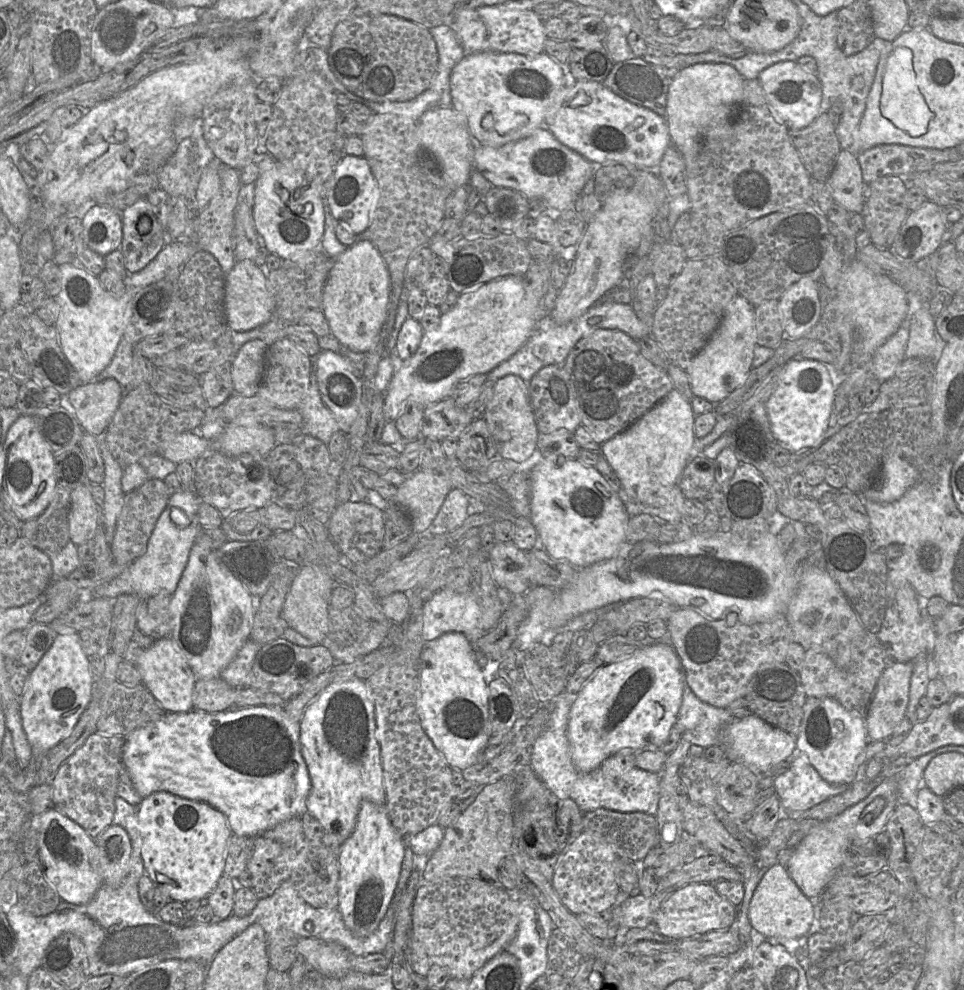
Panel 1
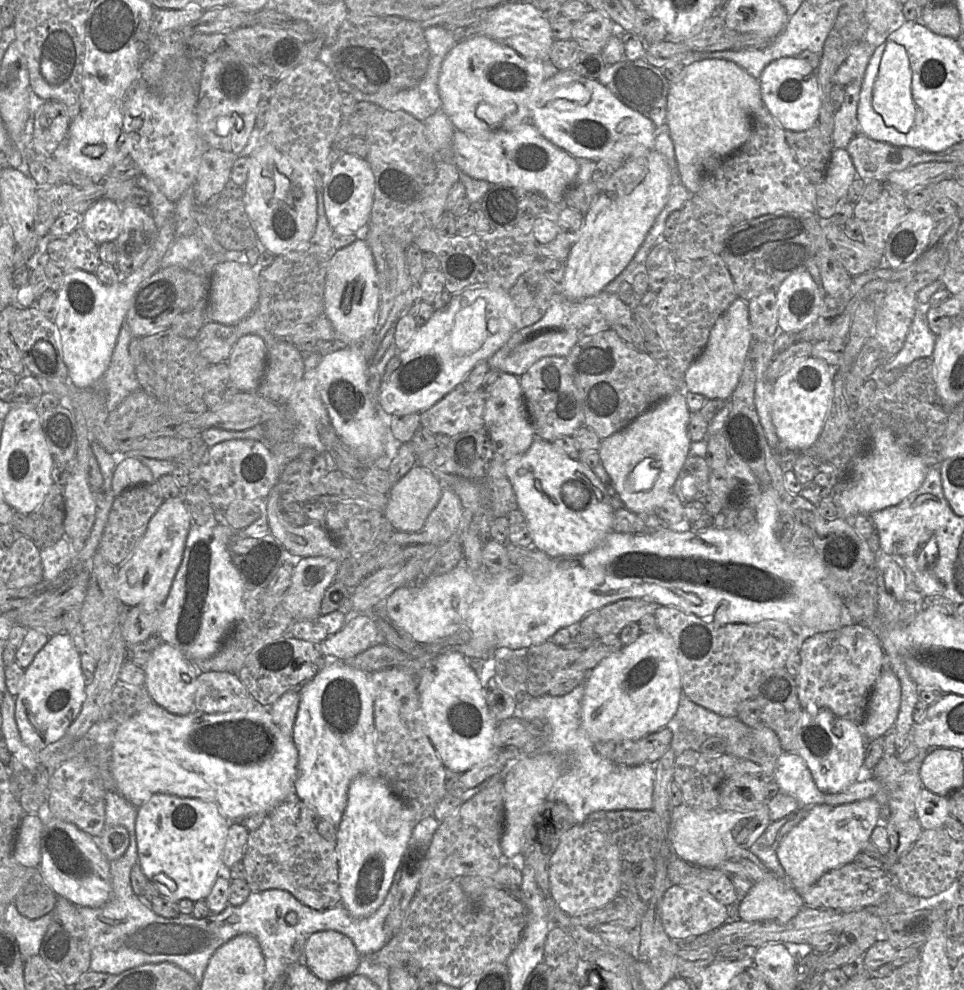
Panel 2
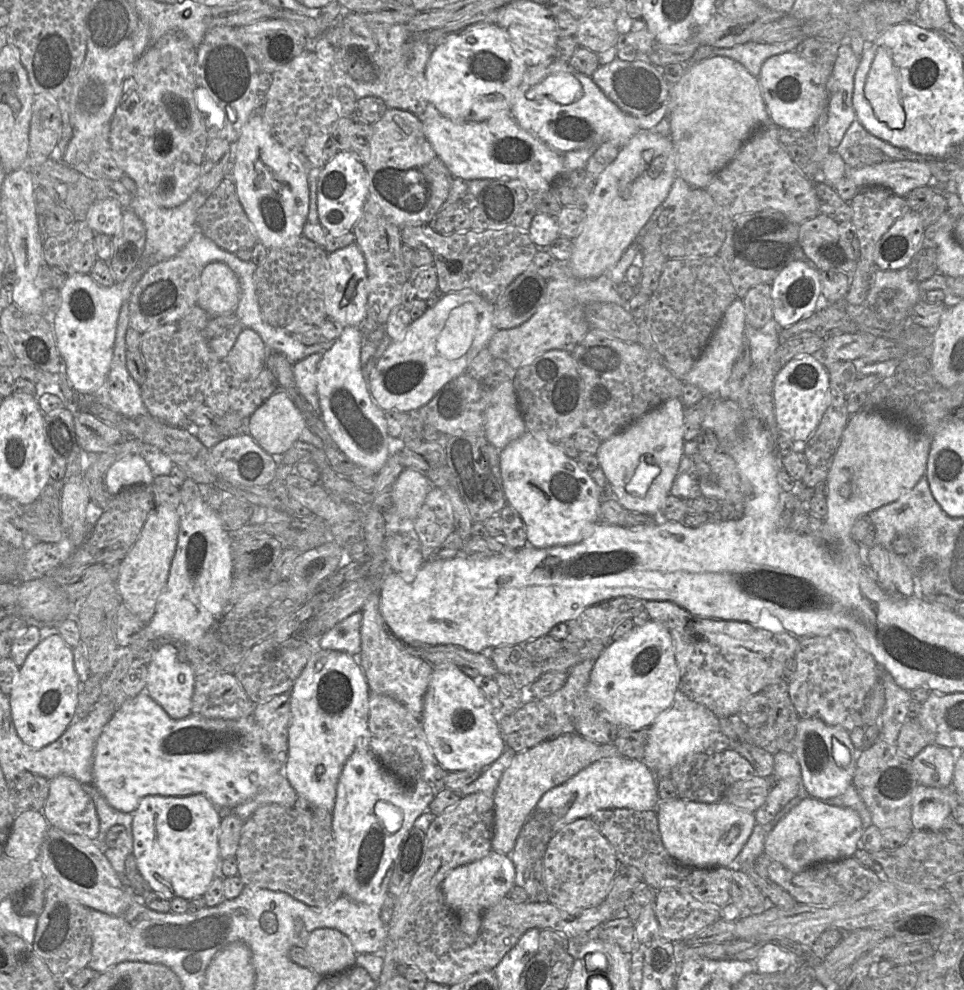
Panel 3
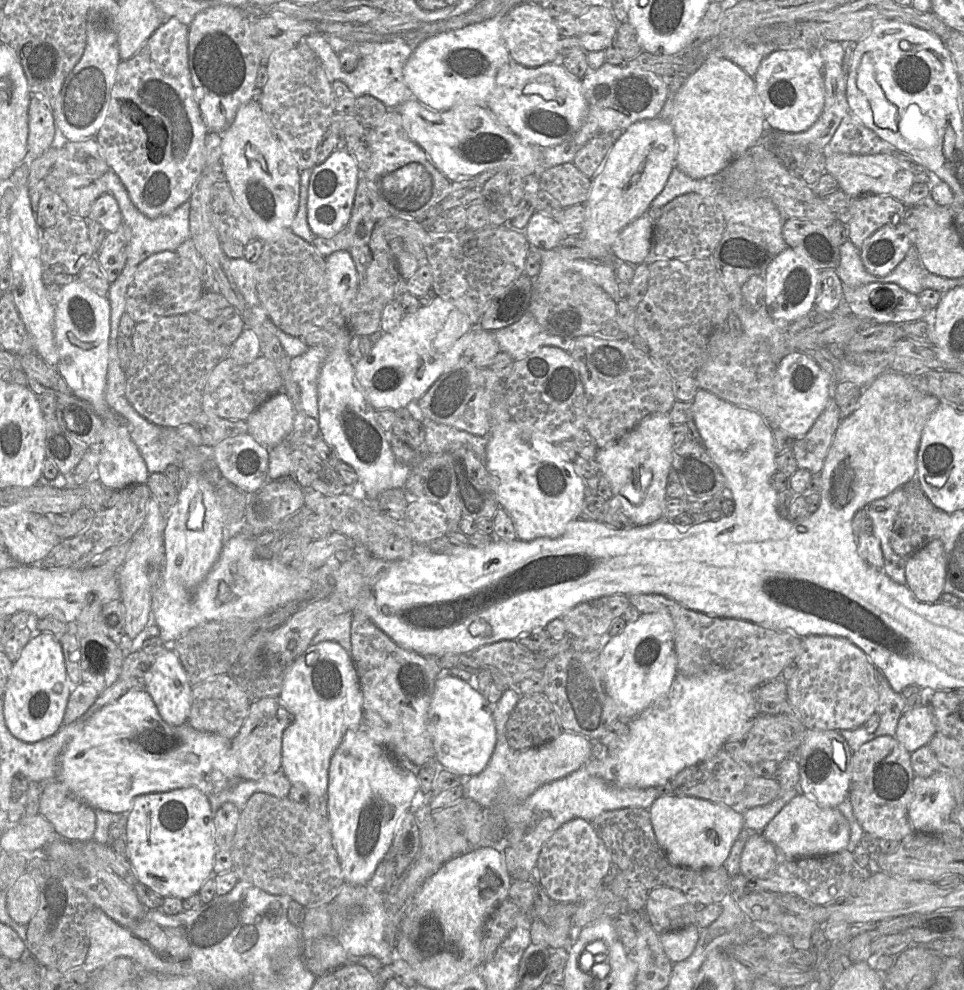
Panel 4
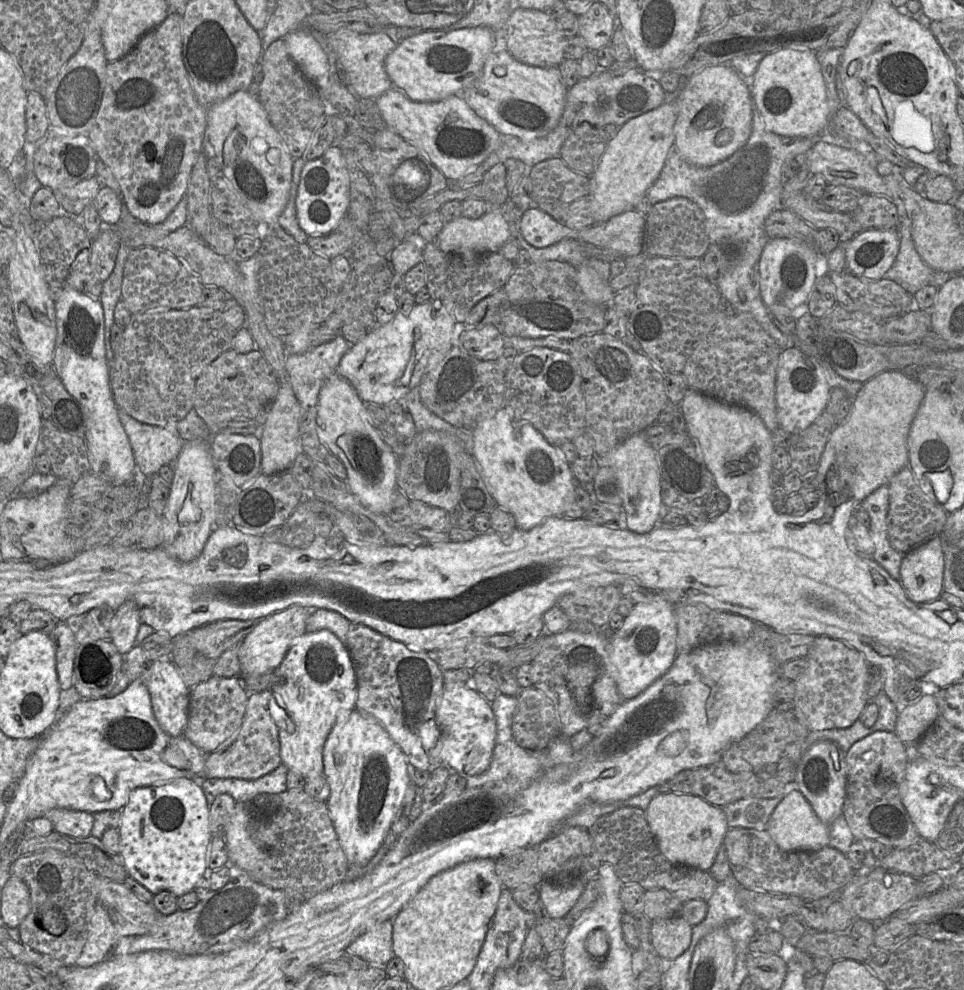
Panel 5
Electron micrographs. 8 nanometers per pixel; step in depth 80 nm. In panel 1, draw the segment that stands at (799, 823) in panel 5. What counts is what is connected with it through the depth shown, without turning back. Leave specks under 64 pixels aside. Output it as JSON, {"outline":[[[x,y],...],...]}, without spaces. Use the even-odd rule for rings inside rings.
{"outline":[[[895,777],[880,781],[863,800],[827,820],[818,820],[801,841],[792,849],[787,859],[787,871],[801,890],[811,900],[818,900],[829,881],[839,873],[853,839],[869,839],[885,831],[890,815],[900,803]]]}

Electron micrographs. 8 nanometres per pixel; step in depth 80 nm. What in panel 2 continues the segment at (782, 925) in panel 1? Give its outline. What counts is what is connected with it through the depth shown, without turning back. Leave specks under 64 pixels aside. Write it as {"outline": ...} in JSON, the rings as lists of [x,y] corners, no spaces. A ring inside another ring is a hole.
{"outline":[[[768,875],[752,885],[748,895],[738,904],[738,916],[746,922],[788,922],[805,906],[800,894],[788,883],[775,875]]]}

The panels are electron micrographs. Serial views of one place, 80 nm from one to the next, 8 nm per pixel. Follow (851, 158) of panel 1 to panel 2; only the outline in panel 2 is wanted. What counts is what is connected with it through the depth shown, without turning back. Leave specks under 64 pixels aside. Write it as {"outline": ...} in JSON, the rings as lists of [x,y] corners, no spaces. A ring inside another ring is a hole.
{"outline":[[[834,149],[826,169],[824,181],[839,199],[846,199],[848,189],[857,178],[857,172],[846,149]]]}

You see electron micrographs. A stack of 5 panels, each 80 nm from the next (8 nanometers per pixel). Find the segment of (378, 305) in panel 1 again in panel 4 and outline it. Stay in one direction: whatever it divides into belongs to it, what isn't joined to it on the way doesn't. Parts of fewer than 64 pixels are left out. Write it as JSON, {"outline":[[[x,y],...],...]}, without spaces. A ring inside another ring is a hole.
{"outline":[[[348,250],[334,252],[326,258],[329,295],[338,307],[348,306],[356,297],[359,275]]]}

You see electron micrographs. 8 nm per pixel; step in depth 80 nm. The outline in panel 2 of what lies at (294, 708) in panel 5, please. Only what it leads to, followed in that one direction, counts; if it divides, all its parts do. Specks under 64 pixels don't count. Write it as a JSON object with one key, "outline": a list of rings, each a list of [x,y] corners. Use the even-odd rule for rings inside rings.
{"outline":[[[331,660],[301,686],[292,730],[298,751],[294,793],[336,827],[347,805],[350,783],[359,775],[380,776],[374,745],[374,702],[370,676],[347,661]]]}

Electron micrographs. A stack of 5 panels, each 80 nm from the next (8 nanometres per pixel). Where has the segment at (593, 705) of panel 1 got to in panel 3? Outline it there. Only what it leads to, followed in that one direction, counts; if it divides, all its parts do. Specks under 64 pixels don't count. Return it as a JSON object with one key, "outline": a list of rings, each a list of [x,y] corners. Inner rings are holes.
{"outline":[[[650,620],[643,626],[634,626],[619,640],[608,640],[606,648],[594,660],[586,688],[590,697],[611,717],[612,723],[619,723],[630,730],[649,728],[661,712],[672,706],[679,690],[679,670],[668,629],[661,623]]]}

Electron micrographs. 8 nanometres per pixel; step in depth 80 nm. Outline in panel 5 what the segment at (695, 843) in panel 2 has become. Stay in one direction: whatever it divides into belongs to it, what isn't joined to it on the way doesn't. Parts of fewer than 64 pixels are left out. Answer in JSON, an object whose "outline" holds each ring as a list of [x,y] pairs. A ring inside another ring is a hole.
{"outline":[[[658,793],[645,810],[648,826],[663,856],[672,864],[709,871],[729,830],[722,807],[691,794]]]}

